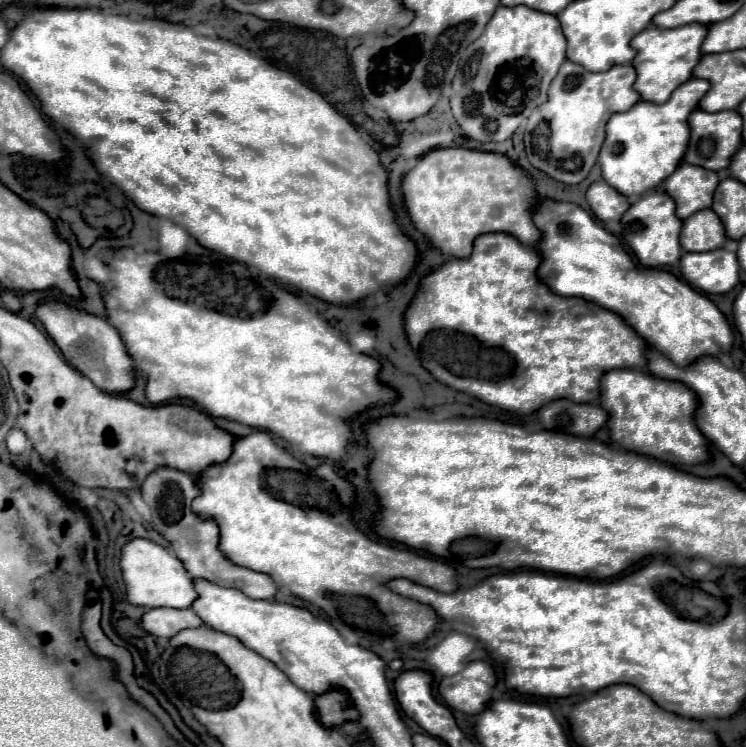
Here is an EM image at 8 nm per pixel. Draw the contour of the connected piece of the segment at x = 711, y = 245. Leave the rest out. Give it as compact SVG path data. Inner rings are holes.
M702 209L684 221L680 243L684 251L712 251L724 247L728 237L724 237L720 217L712 209Z

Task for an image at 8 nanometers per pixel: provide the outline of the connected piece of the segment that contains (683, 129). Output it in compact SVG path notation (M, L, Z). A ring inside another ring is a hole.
M690 79L662 105L638 101L630 111L614 113L606 125L606 141L598 157L606 183L626 197L644 195L660 187L682 163L692 131L688 117L694 109L698 109L700 99L710 91L710 87L710 81L706 79ZM614 147L618 149L614 151Z

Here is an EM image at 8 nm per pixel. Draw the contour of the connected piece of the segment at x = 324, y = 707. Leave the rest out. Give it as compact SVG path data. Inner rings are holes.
M330 691L326 695L320 695L314 699L320 715L320 723L324 727L340 727L348 719L358 719L358 711L348 705L346 693L342 691Z

